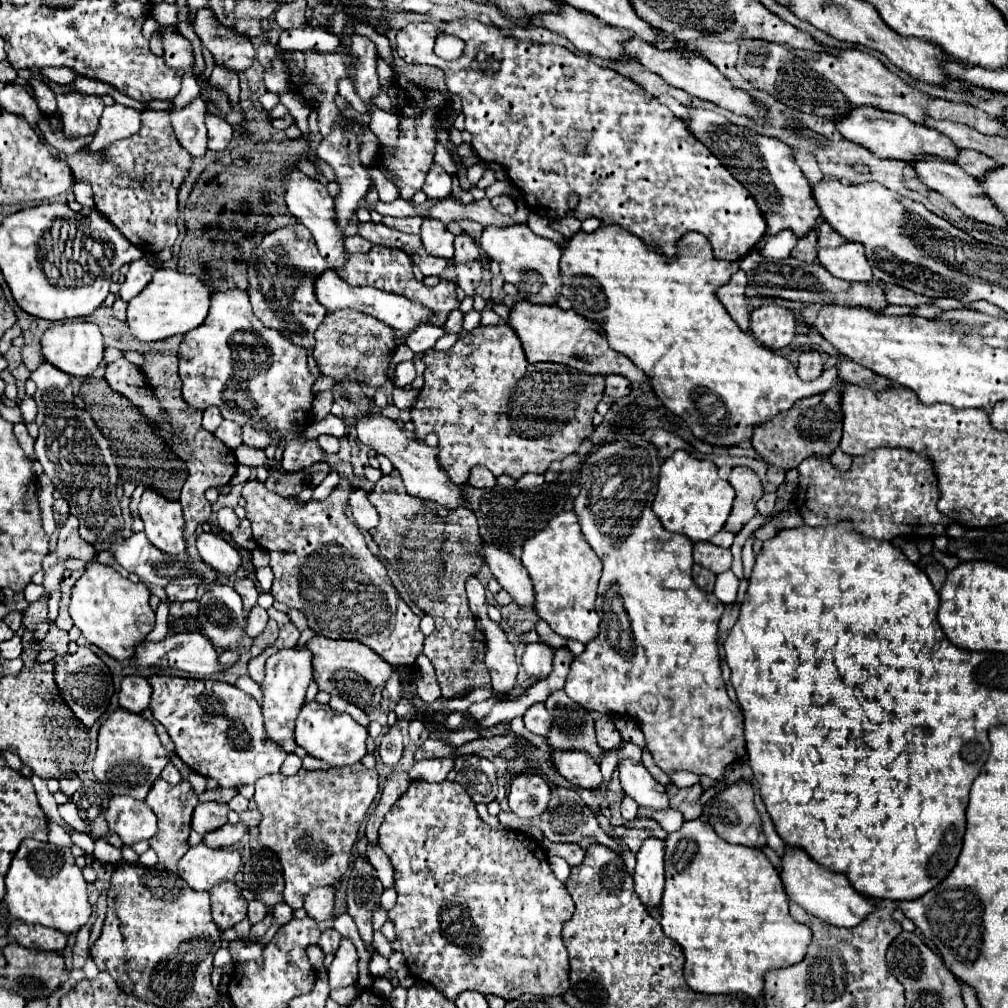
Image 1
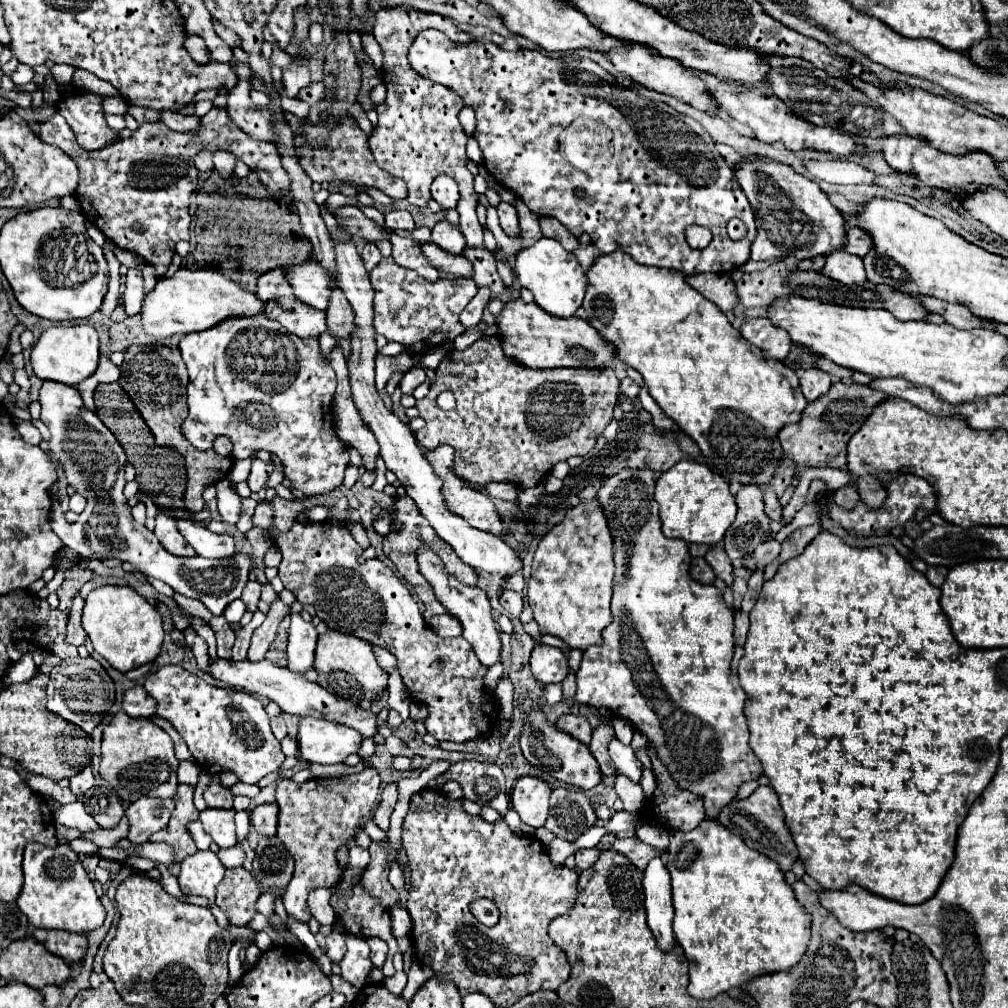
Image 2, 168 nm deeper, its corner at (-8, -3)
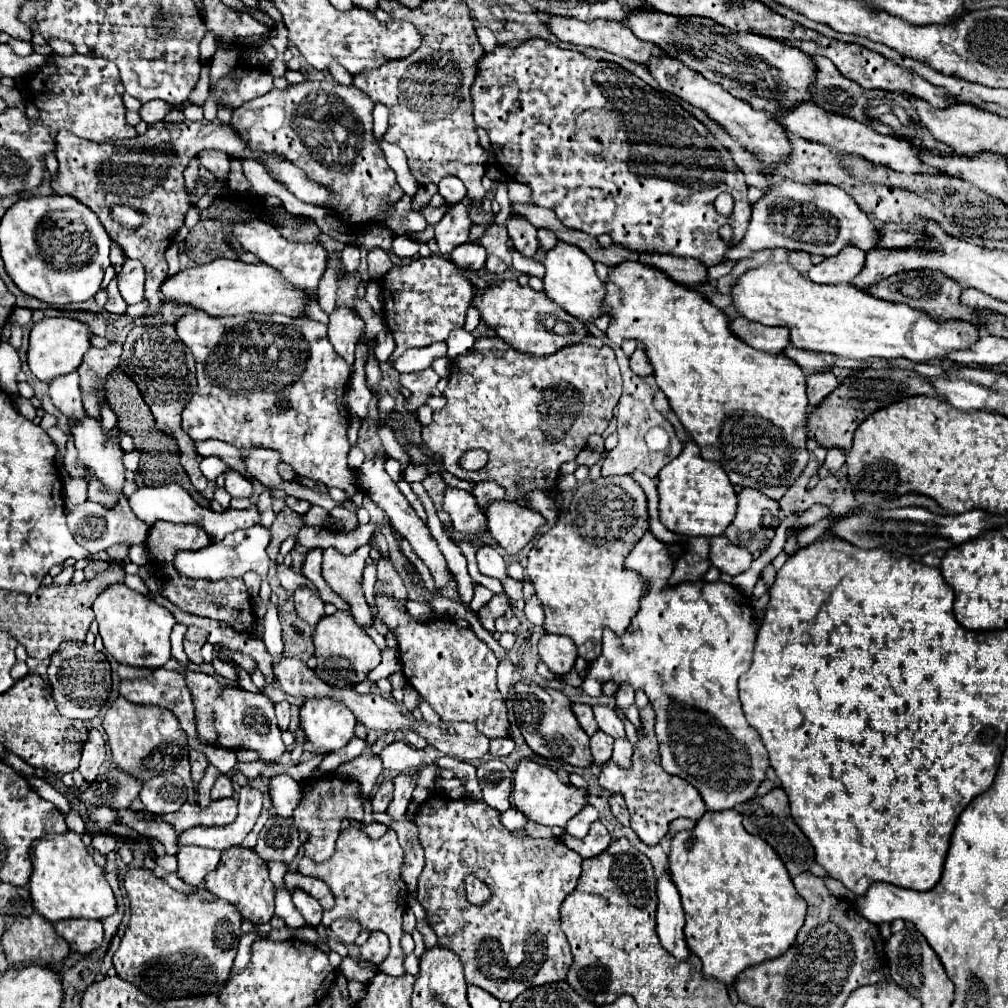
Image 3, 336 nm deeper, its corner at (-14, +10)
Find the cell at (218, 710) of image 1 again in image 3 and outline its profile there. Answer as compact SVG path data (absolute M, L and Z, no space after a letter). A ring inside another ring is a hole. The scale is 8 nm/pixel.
M182 670L180 674L184 676L186 686L192 694L196 708L196 728L204 744L220 744L224 750L254 750L264 762L276 760L286 752L286 744L282 742L276 722L274 704L266 694L248 692L238 686L224 686L218 682L218 678L196 670Z

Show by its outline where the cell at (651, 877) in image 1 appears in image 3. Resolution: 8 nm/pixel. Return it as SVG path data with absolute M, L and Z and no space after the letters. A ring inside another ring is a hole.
M668 872L658 878L656 894L658 894L658 910L656 910L658 938L672 956L684 960L690 952L684 938L684 908L680 904L680 892L670 880Z

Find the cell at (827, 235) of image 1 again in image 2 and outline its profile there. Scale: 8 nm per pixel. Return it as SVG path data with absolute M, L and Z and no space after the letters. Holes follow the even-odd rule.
M848 229L846 239L848 239L848 241L846 241L846 247L844 247L846 253L864 257L864 255L872 249L872 239L870 239L868 233L864 233L862 229Z

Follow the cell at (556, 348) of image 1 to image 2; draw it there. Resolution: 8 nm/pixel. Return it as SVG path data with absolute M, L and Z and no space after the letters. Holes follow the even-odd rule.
M512 299L504 303L500 315L496 317L498 337L502 337L502 349L506 357L528 369L554 369L554 367L588 367L602 369L614 359L614 347L604 343L596 329L578 317L560 319L544 313L536 303L524 303L522 299Z

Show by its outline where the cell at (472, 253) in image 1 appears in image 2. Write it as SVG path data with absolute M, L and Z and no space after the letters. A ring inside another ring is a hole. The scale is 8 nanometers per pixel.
M398 5L398 7L382 7L374 15L372 33L382 47L384 61L382 61L382 77L388 89L388 95L380 107L376 107L378 113L378 127L370 135L370 149L374 153L374 159L380 169L388 171L392 177L404 179L408 185L408 201L416 207L426 207L430 201L430 181L436 179L436 175L448 175L456 179L460 187L460 201L456 211L460 213L460 229L468 241L470 247L482 243L482 227L476 217L476 205L478 205L478 193L474 191L474 175L468 171L468 157L466 157L466 135L462 131L462 125L458 121L458 113L464 107L464 101L458 97L458 93L452 93L450 89L442 87L440 83L434 83L430 79L420 77L408 63L408 35L416 35L424 29L438 29L450 39L468 37L462 33L450 19L418 11L410 5Z

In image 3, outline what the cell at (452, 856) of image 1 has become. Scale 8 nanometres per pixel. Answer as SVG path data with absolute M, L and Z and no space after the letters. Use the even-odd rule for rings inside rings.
M434 790L430 794L430 798L426 802L420 804L422 808L418 810L414 822L418 826L418 832L420 832L420 844L424 848L424 858L426 858L426 866L418 878L418 900L420 904L426 908L426 914L428 914L428 920L430 920L430 926L434 928L436 936L438 936L438 946L442 948L448 948L452 952L456 952L462 960L462 966L464 966L464 972L466 972L466 982L468 984L474 984L474 986L480 986L484 988L486 992L490 992L492 996L496 996L498 1000L506 1000L506 1002L512 1002L518 994L522 994L524 990L528 988L534 988L534 986L542 986L542 984L548 984L548 982L560 982L566 978L566 972L572 964L572 952L570 952L570 944L564 936L564 932L560 930L560 920L558 920L558 910L560 910L560 904L564 902L564 898L576 888L576 882L580 878L580 872L582 872L582 858L566 848L566 844L560 840L560 838L530 838L530 836L514 836L510 830L506 830L500 822L500 812L490 808L488 804L484 802L476 802L472 798L464 798L464 800L450 800L446 798L444 794L438 794L438 790ZM474 874L476 878L480 878L486 886L490 886L492 890L492 898L482 904L482 906L474 906L466 900L466 890L464 890L464 880L466 876Z

